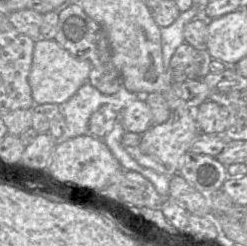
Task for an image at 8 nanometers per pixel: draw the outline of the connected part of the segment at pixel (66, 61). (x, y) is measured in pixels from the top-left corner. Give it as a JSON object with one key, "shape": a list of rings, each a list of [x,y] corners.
{"shape":[[[38,39],[35,42],[33,60],[28,83],[35,105],[63,104],[68,101],[84,84],[88,83],[91,64],[79,60],[60,46],[54,39]]]}

